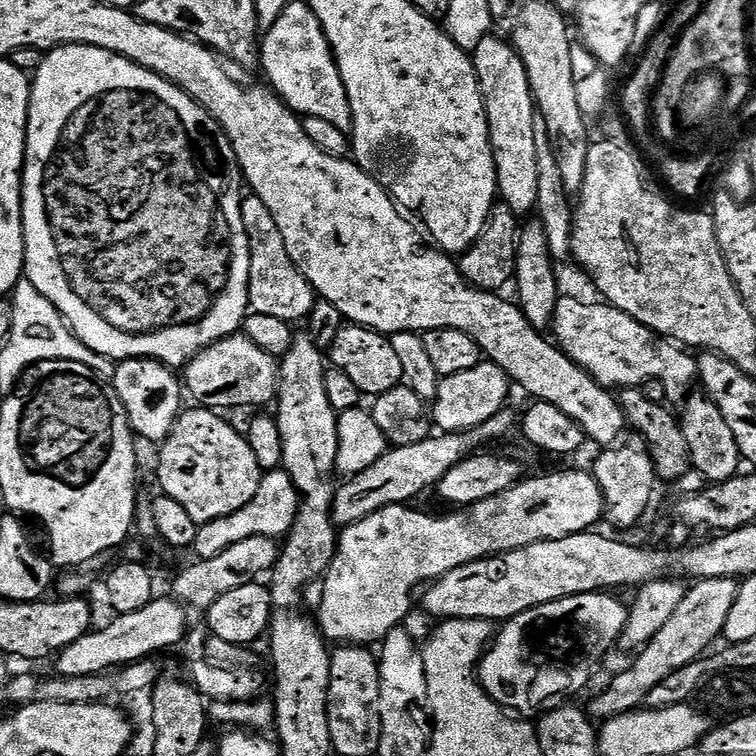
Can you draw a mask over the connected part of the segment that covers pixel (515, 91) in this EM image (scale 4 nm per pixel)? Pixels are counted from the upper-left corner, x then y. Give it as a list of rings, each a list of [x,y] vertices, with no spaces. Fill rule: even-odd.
[[[492,34],[478,42],[471,57],[488,115],[499,199],[517,214],[531,213],[538,198],[538,149],[534,147],[534,118],[538,113],[532,103],[526,66],[522,66],[522,58],[518,58],[507,39]]]

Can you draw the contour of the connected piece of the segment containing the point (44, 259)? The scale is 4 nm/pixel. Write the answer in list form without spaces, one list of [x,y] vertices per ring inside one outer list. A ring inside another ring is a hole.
[[[65,44],[62,48],[53,48],[45,55],[39,69],[34,73],[34,79],[31,81],[32,97],[30,98],[30,106],[28,107],[28,145],[24,151],[24,175],[22,177],[22,203],[24,205],[24,276],[38,290],[38,294],[42,294],[49,302],[56,307],[61,316],[68,321],[69,328],[72,333],[86,346],[90,346],[90,350],[94,350],[98,354],[102,354],[106,359],[119,362],[121,360],[134,360],[137,358],[148,358],[153,355],[152,352],[156,348],[156,344],[152,340],[144,340],[144,336],[148,336],[151,332],[164,332],[167,328],[184,328],[188,327],[188,344],[168,344],[164,348],[163,363],[167,364],[173,370],[180,370],[187,365],[199,354],[203,348],[209,348],[214,342],[224,340],[228,336],[235,336],[241,331],[245,316],[249,315],[248,306],[248,283],[250,282],[250,246],[248,245],[248,235],[242,226],[242,210],[240,202],[242,199],[242,191],[240,192],[240,184],[242,188],[242,173],[240,163],[234,154],[234,146],[230,142],[230,138],[220,130],[220,124],[211,114],[206,111],[196,101],[193,96],[189,96],[176,84],[171,84],[165,76],[160,76],[157,72],[153,72],[150,68],[143,68],[141,64],[136,64],[133,60],[127,60],[124,56],[114,54],[110,50],[102,50],[94,46],[86,46],[85,44]]]

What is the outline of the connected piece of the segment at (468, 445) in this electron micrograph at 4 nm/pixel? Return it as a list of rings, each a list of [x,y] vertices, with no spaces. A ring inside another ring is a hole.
[[[511,410],[494,414],[482,426],[472,428],[468,432],[449,432],[447,434],[433,434],[427,440],[414,442],[414,446],[401,448],[389,447],[374,466],[362,470],[357,476],[345,479],[336,490],[336,497],[332,500],[332,519],[341,529],[357,524],[362,518],[374,514],[383,508],[395,504],[407,505],[415,496],[423,494],[427,488],[435,489],[442,478],[446,478],[449,470],[458,462],[473,455],[483,444],[491,440],[500,440],[512,428],[512,423],[518,420]]]

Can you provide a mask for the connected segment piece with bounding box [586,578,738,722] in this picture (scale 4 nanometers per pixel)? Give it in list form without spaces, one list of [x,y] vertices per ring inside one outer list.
[[[710,578],[697,580],[687,589],[685,597],[678,605],[678,610],[670,620],[658,630],[651,641],[639,650],[637,659],[625,672],[620,672],[589,704],[586,711],[593,721],[603,722],[621,716],[627,712],[635,712],[645,703],[647,694],[668,675],[680,672],[688,664],[701,659],[709,651],[708,648],[724,635],[726,617],[734,610],[734,598],[738,584],[733,578]]]

